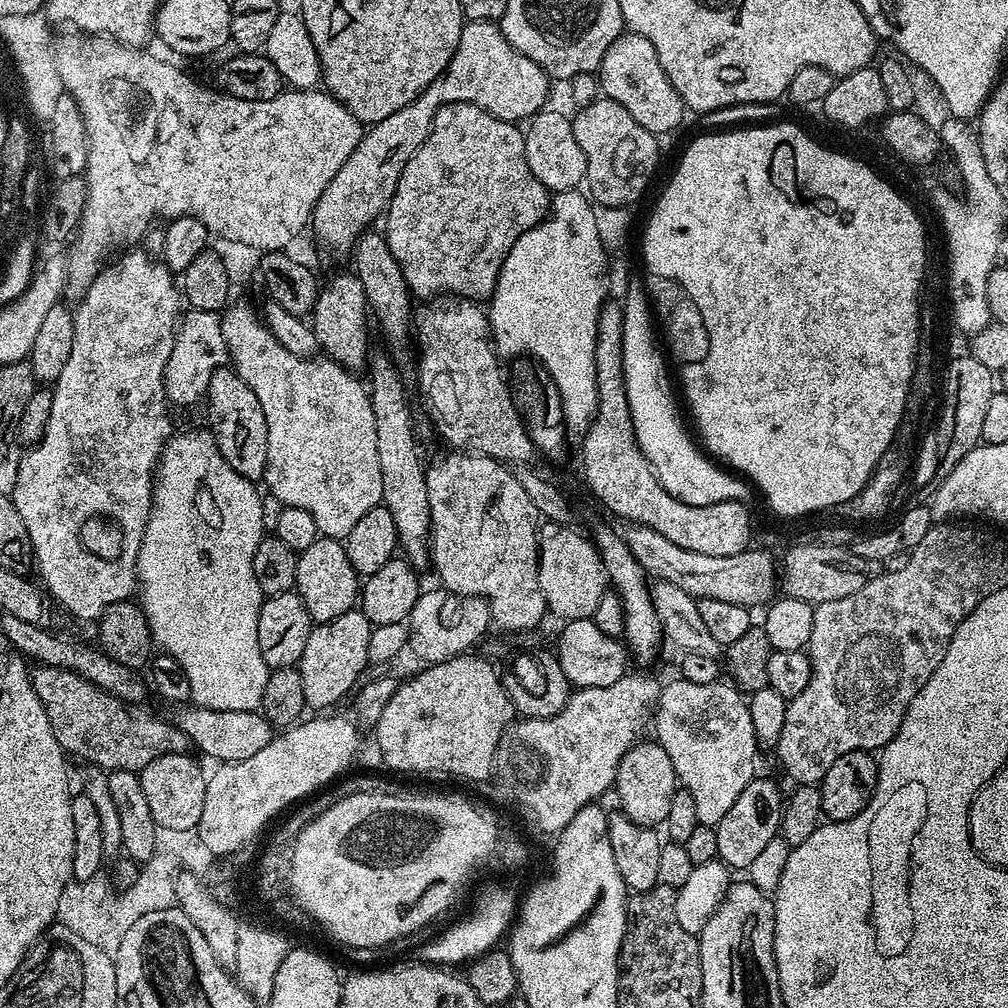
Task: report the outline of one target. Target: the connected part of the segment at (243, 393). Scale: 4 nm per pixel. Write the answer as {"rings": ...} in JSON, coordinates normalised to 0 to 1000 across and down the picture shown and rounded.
{"rings":[[[223,363],[208,371],[208,379],[204,390],[206,397],[205,428],[210,430],[212,438],[228,458],[228,466],[236,466],[240,474],[251,478],[261,477],[264,466],[264,411],[260,411],[260,403],[252,387],[240,379],[240,375],[229,364]]]}

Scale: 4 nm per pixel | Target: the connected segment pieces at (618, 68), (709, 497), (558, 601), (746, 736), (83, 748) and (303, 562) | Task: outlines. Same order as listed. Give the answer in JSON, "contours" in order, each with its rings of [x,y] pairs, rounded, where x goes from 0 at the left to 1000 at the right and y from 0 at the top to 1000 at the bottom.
{"contours":[[[[620,31],[603,47],[595,63],[593,72],[595,87],[600,96],[613,105],[617,105],[629,116],[633,125],[641,125],[648,133],[667,131],[681,116],[681,108],[673,89],[665,85],[665,77],[661,77],[661,69],[657,69],[657,62],[653,62],[653,54],[649,54],[649,46],[632,32]]],[[[631,278],[624,280],[623,291],[620,292],[619,298],[617,297],[617,305],[617,359],[621,371],[621,395],[625,399],[625,415],[629,419],[633,442],[651,467],[655,480],[669,494],[688,502],[704,502],[714,500],[718,496],[742,498],[747,485],[733,471],[719,467],[713,459],[705,455],[698,456],[699,449],[692,443],[689,436],[687,438],[683,434],[683,429],[675,418],[671,393],[667,390],[667,377],[663,374],[664,358],[657,348],[657,341],[649,324],[645,295],[637,285],[636,279],[635,282]]],[[[545,518],[536,521],[536,553],[534,554],[534,581],[538,585],[541,604],[548,607],[556,617],[564,615],[586,615],[593,596],[604,582],[605,576],[599,569],[599,559],[595,556],[590,539],[583,536],[575,528],[570,528],[570,523],[562,520],[549,520]]],[[[678,673],[670,674],[656,682],[655,695],[649,703],[649,734],[657,740],[657,744],[661,744],[661,748],[665,748],[665,756],[669,756],[674,781],[681,783],[685,792],[688,792],[692,815],[709,819],[716,815],[716,808],[720,808],[720,804],[728,800],[732,788],[736,788],[736,784],[740,784],[742,777],[751,769],[752,739],[748,728],[748,716],[744,716],[741,693],[734,684],[725,678],[697,679]]],[[[48,660],[36,661],[31,664],[30,670],[32,683],[38,688],[38,696],[42,696],[42,704],[46,704],[46,712],[50,712],[54,732],[58,732],[58,736],[68,751],[76,750],[77,753],[84,754],[82,756],[84,759],[102,762],[106,767],[125,764],[137,768],[146,758],[153,756],[153,752],[161,752],[161,748],[188,745],[188,736],[185,728],[181,728],[175,722],[174,717],[167,715],[166,718],[161,711],[146,706],[143,700],[124,698],[69,664]]],[[[317,532],[309,542],[304,542],[304,546],[296,549],[292,586],[300,593],[311,620],[322,619],[335,613],[335,609],[350,606],[354,602],[358,582],[358,572],[347,562],[347,554],[343,554],[338,537]]]]}

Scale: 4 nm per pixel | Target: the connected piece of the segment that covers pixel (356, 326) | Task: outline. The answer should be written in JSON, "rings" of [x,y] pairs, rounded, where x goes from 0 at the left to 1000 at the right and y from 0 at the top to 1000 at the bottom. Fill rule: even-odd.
{"rings":[[[348,269],[320,279],[313,291],[313,302],[308,311],[308,320],[320,352],[341,367],[360,366],[367,356],[365,349],[365,321],[367,325],[367,307],[361,295],[359,280]]]}

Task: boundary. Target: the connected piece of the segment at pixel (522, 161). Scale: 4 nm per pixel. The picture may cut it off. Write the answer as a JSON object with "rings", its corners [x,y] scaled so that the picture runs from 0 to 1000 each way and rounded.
{"rings":[[[462,101],[443,103],[431,113],[427,133],[415,145],[411,157],[403,161],[379,218],[381,239],[387,244],[387,252],[391,252],[410,295],[418,294],[416,297],[421,300],[443,294],[483,299],[492,287],[502,252],[513,245],[521,230],[545,213],[544,186],[530,177],[530,169],[522,161],[520,131],[512,127],[515,126],[509,120],[490,117],[490,113]]]}

